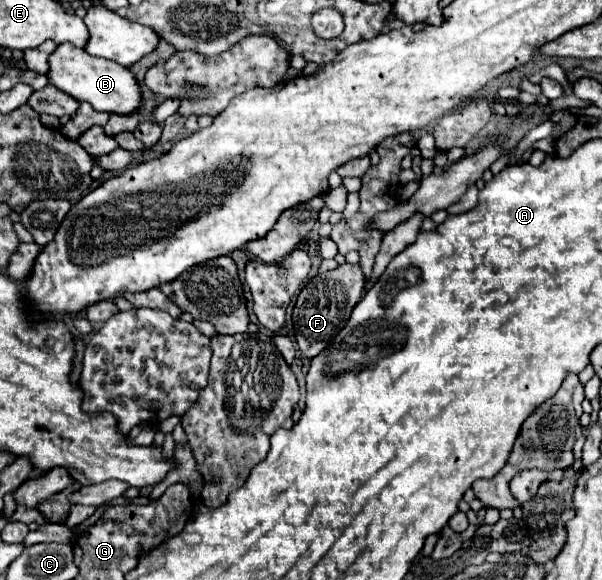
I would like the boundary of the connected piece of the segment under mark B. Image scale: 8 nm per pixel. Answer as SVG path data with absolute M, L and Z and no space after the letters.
M62 43L50 55L50 71L48 79L52 85L72 95L76 101L88 101L96 111L116 113L116 115L132 115L142 107L142 89L132 75L132 71L116 61L100 59L88 55L84 49L74 47L72 43Z

